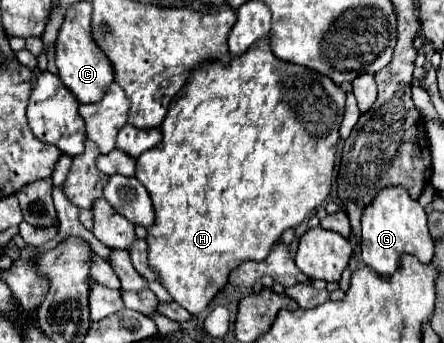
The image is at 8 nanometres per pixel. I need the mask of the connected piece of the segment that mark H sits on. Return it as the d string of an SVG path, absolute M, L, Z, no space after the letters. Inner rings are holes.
M269 37L263 41L257 41L247 53L243 53L243 57L233 57L229 67L215 61L215 63L205 63L203 69L195 69L189 75L187 83L173 97L169 105L169 113L161 125L161 131L163 131L161 143L137 157L135 177L149 191L151 203L155 209L155 223L151 225L151 229L147 229L149 269L155 271L155 275L159 277L161 285L169 291L169 295L191 315L205 311L205 307L213 301L213 297L229 283L229 275L235 267L239 267L243 261L263 261L271 253L271 247L279 241L279 237L287 229L299 227L303 219L327 199L331 191L331 181L333 181L333 165L335 165L343 109L345 109L345 93L329 77L317 71L311 71L307 67L277 59L271 53Z

